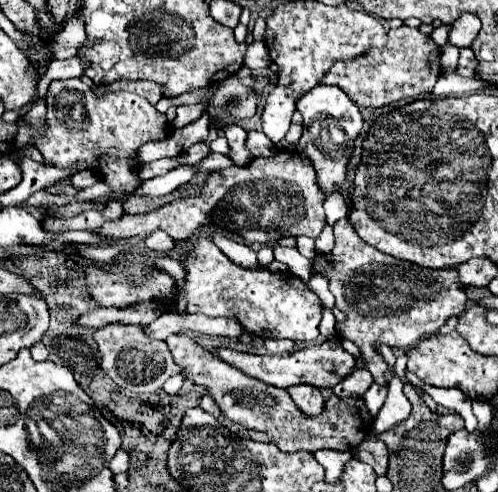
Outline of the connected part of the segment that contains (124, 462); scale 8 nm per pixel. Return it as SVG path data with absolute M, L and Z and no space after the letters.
M119 450L113 460L109 462L109 468L113 470L113 474L119 474L119 472L125 472L129 468L129 454L125 450Z

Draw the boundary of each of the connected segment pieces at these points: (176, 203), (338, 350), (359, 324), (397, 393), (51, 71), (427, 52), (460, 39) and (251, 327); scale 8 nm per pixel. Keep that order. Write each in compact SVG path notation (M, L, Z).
M277 150L275 156L253 158L243 168L225 168L211 172L205 178L199 194L181 196L147 214L125 214L119 222L107 222L99 234L109 238L143 238L157 230L167 232L173 240L189 240L203 226L217 226L225 232L235 232L243 240L275 246L283 236L317 238L325 224L325 196L317 188L311 162L295 152Z
M331 338L321 346L309 346L303 350L297 350L289 356L267 356L267 354L249 354L249 352L237 352L231 348L217 348L217 356L239 368L243 374L263 380L267 384L273 384L277 388L289 388L293 384L311 384L317 388L325 386L335 386L339 380L343 380L351 370L355 368L355 358L341 346L341 340Z
M347 218L339 220L333 230L335 230L335 240L337 240L335 248L331 250L329 256L317 254L317 258L313 262L313 266L315 266L313 270L319 270L321 274L325 274L329 278L329 290L333 292L333 296L337 300L335 304L347 316L345 322L337 324L339 338L355 342L359 346L359 350L367 362L367 370L373 374L373 378L379 384L387 384L383 380L383 372L387 370L387 362L379 354L377 346L379 344L387 344L389 348L413 346L413 342L417 338L431 336L447 318L459 316L465 310L467 296L465 296L463 286L459 284L457 272L453 268L445 268L445 270L421 268L413 262L403 262L403 260L395 260L391 256L385 256L385 254L377 252L373 246L369 246L367 242L363 242Z
M393 377L389 381L387 400L383 404L383 408L379 410L375 422L373 422L373 428L375 428L375 434L383 434L385 430L397 426L401 420L405 420L411 412L411 402L405 398L403 394L404 384L397 377Z
M73 56L69 60L53 60L49 66L47 66L47 72L45 76L41 76L41 84L39 84L39 92L45 94L49 84L53 80L61 80L61 78L79 78L83 74L83 68L85 68L85 60Z
M403 24L401 28L389 30L389 42L385 48L375 48L373 52L361 56L361 60L341 60L329 74L331 78L325 76L325 82L339 86L357 106L383 108L433 90L437 78L441 76L439 48L427 34Z
M465 14L457 18L449 30L449 44L453 44L459 50L471 46L479 28L481 28L481 20L477 20L477 16L473 14Z
M199 238L185 262L187 274L187 312L211 318L233 318L245 332L259 338L289 338L295 342L311 342L319 336L321 300L307 284L285 272L269 272L265 268L243 270L233 264L213 242Z

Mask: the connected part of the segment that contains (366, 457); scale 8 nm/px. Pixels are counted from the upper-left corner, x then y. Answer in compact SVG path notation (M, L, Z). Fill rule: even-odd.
M367 436L361 442L361 446L355 448L355 454L353 456L359 458L359 460L363 460L363 462L369 462L379 476L387 472L387 460L389 460L387 446L377 436Z

